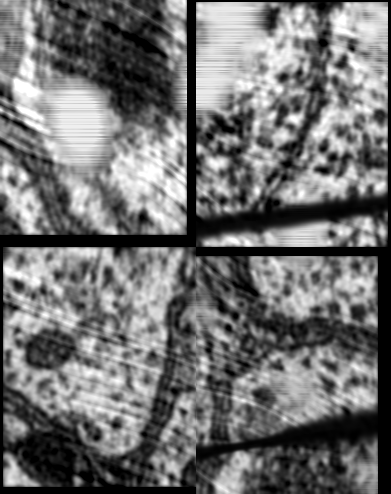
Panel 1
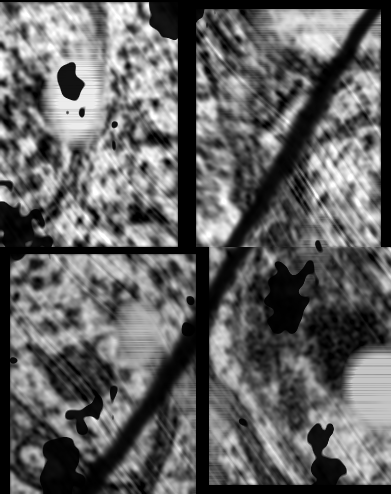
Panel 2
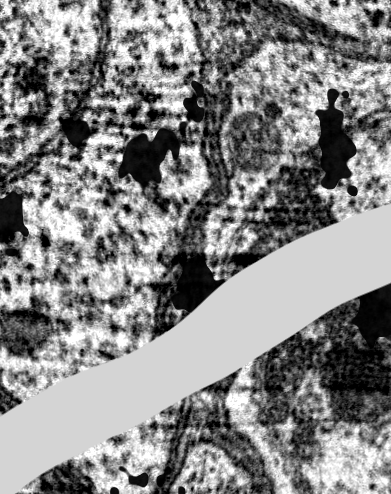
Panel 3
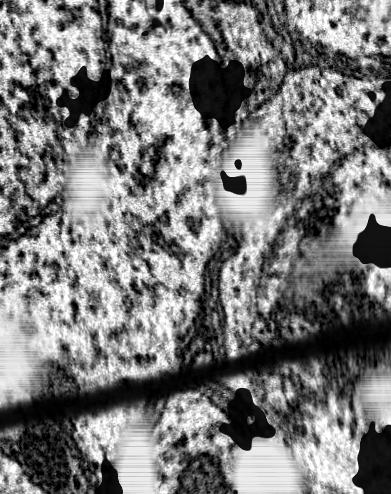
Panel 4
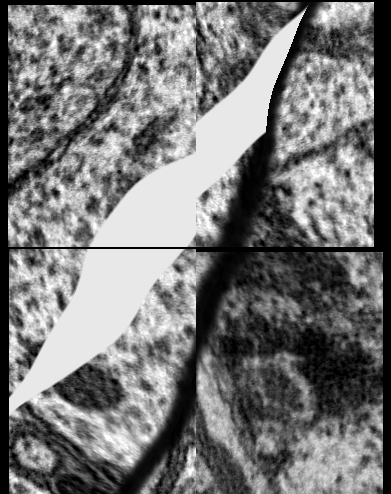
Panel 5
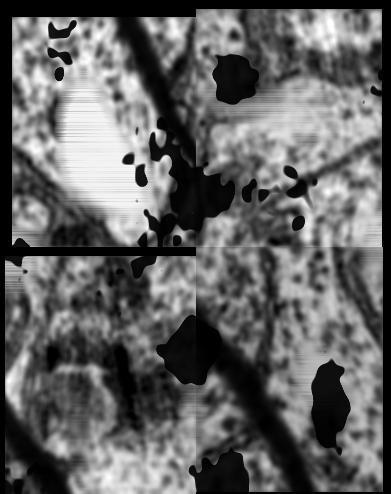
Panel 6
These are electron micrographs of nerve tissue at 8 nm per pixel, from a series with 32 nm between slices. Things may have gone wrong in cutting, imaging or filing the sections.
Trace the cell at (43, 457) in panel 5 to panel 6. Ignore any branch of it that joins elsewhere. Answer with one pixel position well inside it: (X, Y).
(28, 215)

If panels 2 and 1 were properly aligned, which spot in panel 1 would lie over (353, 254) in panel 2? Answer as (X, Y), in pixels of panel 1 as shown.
(345, 487)

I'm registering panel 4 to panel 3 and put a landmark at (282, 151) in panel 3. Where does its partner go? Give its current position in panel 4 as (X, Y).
(300, 181)

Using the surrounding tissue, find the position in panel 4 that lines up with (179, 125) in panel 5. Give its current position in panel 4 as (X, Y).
(169, 157)

